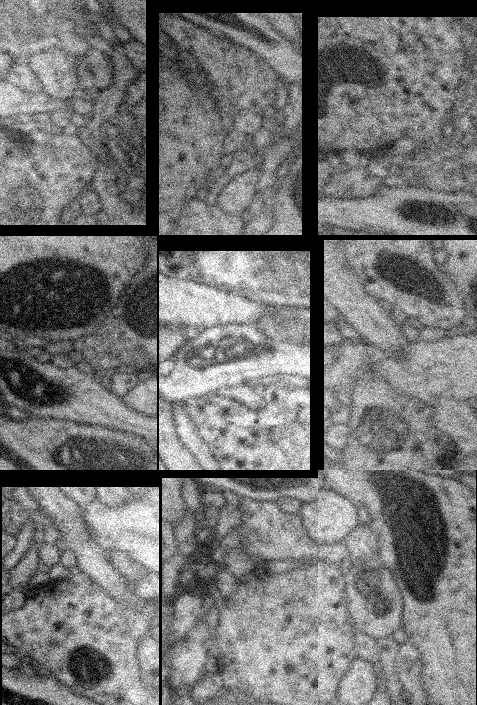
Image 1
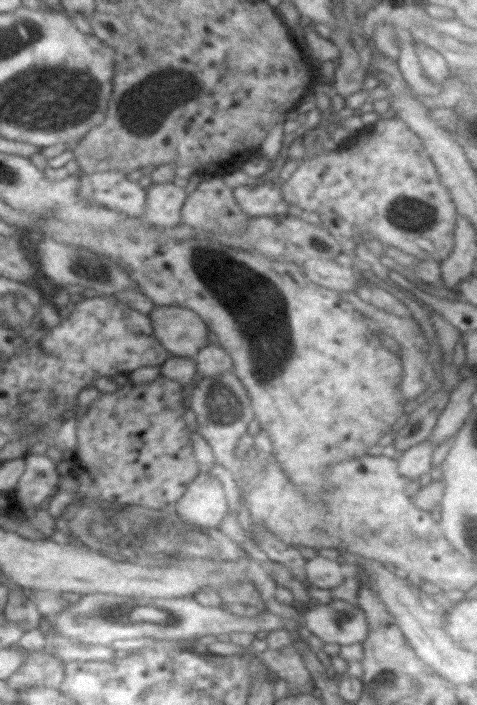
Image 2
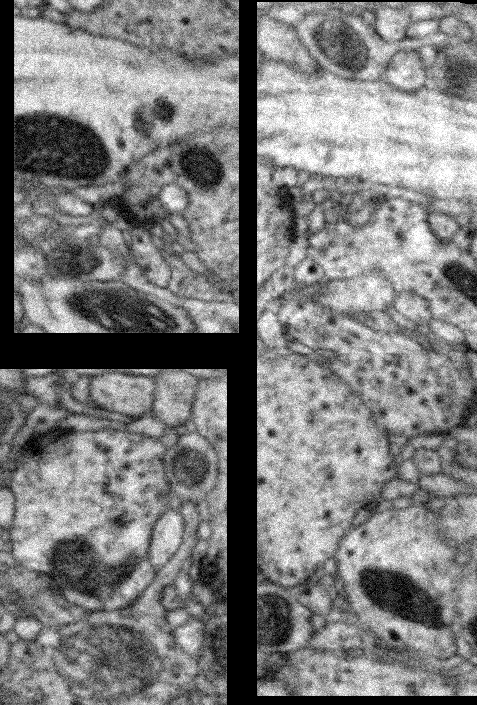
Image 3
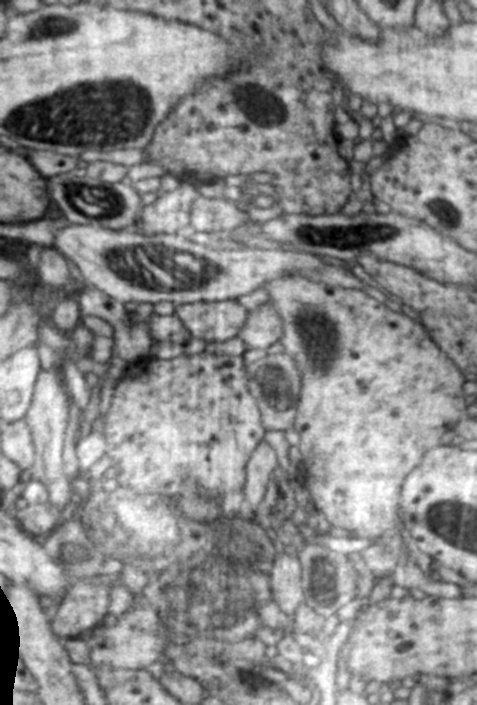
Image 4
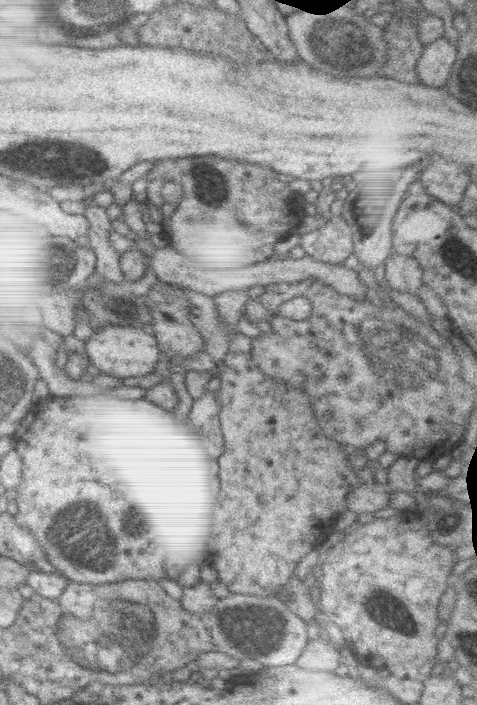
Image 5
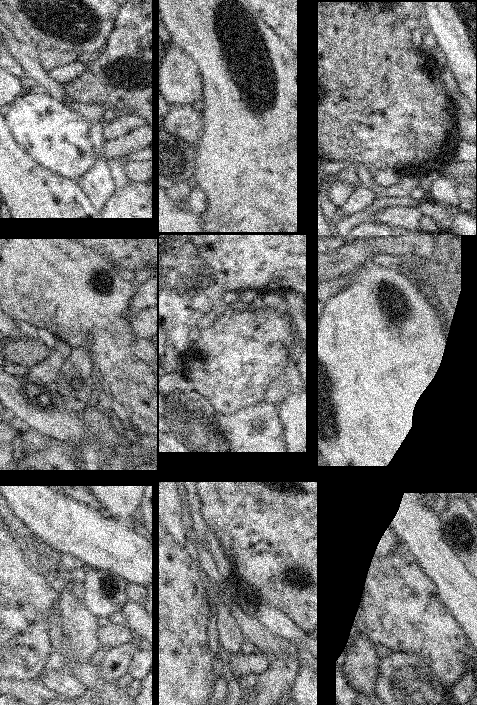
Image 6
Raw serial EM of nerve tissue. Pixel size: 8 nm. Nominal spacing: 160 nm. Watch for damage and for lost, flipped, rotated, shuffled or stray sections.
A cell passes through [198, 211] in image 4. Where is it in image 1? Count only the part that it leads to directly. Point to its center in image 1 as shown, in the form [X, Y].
[358, 183]

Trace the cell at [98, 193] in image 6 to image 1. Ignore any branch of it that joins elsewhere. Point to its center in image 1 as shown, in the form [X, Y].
[147, 397]

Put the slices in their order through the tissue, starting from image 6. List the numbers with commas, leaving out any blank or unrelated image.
6, 2, 1, 4, 3, 5

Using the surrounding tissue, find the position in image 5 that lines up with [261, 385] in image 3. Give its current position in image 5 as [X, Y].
[241, 381]

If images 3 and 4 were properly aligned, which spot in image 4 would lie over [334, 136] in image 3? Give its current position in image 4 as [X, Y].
[373, 75]

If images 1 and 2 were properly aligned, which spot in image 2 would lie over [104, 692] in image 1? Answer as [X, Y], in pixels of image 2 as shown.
[423, 239]

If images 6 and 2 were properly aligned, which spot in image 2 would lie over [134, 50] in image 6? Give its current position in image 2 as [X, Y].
[132, 77]

